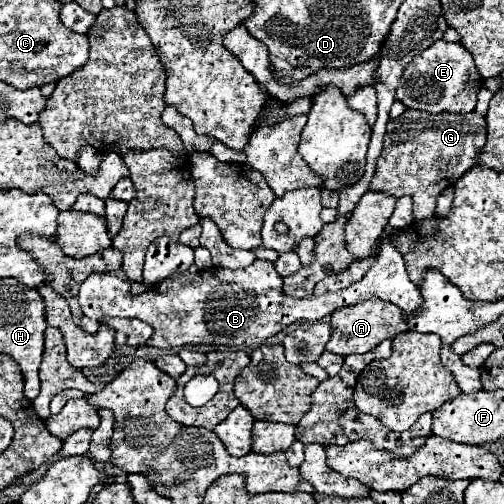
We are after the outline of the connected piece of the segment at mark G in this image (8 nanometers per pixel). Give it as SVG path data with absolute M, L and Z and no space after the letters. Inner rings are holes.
M407 109L397 119L389 119L387 133L391 133L391 145L385 145L377 169L371 181L371 191L379 191L393 197L409 195L413 201L413 219L423 221L435 215L435 203L439 193L453 185L463 171L477 165L477 155L485 145L487 123L483 115L467 113L423 113Z

